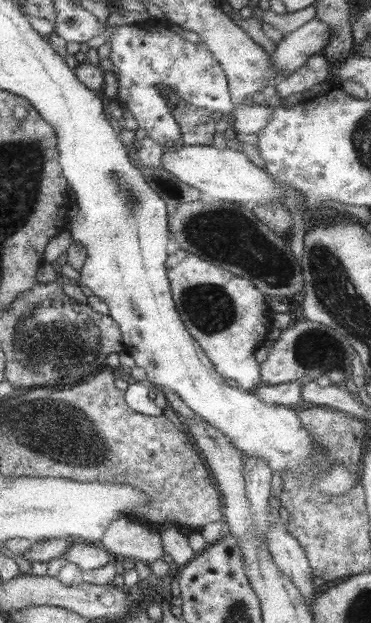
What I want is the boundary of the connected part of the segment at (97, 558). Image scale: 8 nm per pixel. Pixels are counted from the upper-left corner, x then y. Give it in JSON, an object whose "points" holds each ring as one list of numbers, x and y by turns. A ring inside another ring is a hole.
{"points":[[83,541,73,543,63,556,64,561,74,563,81,572,99,570,109,565,113,559,113,554,103,546]]}

